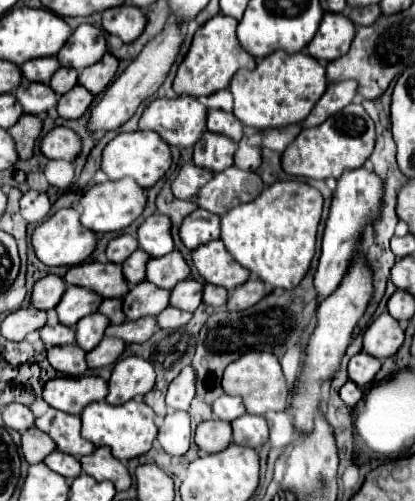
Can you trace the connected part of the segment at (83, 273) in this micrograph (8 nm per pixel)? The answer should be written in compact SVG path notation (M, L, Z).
M86 262L86 264L72 266L66 272L64 280L68 284L94 290L102 298L122 298L130 290L130 284L126 282L124 274L122 274L122 266L112 264L112 262L106 262L106 264Z

